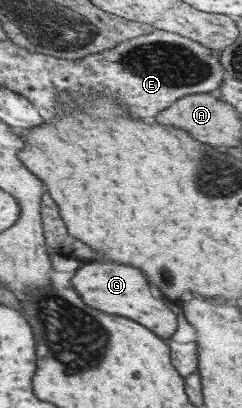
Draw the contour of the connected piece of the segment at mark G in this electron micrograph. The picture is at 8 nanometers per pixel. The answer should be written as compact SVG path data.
M86 263L78 271L74 271L72 287L82 297L82 301L94 309L102 309L110 315L120 315L138 321L140 325L146 325L150 331L162 339L170 339L170 336L178 327L178 317L164 305L160 299L152 295L152 289L140 269L128 267L128 265L116 265L116 263Z

